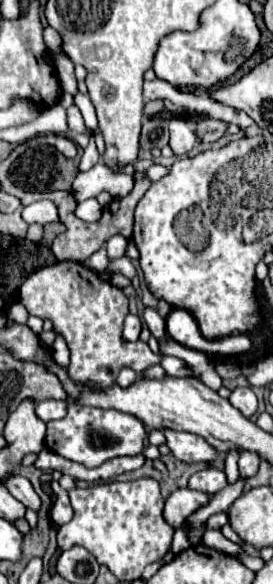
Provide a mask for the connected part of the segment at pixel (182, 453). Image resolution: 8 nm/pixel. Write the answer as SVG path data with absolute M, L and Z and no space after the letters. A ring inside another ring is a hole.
M162 430L166 436L166 444L172 450L172 454L182 462L214 462L216 468L224 468L224 454L216 452L202 436L190 434L190 432L174 432L174 430Z

